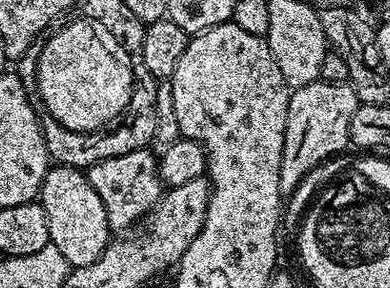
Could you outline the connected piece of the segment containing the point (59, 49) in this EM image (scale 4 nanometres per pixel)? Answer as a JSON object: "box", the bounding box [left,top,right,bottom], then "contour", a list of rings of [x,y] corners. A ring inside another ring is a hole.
{"box":[36,17,134,131],"contour":[[[77,17],[71,21],[67,27],[62,27],[46,44],[42,47],[42,52],[36,55],[36,80],[38,79],[38,95],[41,106],[48,109],[48,113],[52,117],[56,117],[56,121],[60,121],[60,125],[64,125],[70,131],[98,131],[101,127],[109,127],[115,119],[121,115],[123,109],[128,105],[128,97],[132,97],[132,85],[134,84],[134,69],[132,66],[131,56],[127,55],[124,49],[120,49],[120,45],[116,45],[116,41],[112,38],[112,33],[108,33],[108,29],[100,29],[100,25],[90,22],[85,17]]]}

